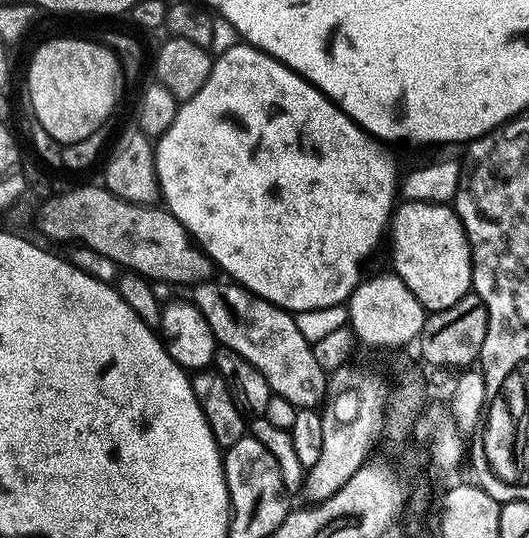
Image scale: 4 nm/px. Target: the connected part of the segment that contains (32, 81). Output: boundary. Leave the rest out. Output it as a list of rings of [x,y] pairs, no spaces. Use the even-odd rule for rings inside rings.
[[[52,39],[42,44],[28,63],[28,99],[32,102],[32,115],[61,145],[82,141],[103,128],[120,99],[120,61],[111,47],[100,43]]]

